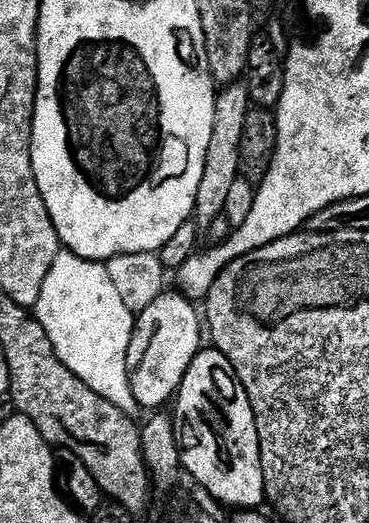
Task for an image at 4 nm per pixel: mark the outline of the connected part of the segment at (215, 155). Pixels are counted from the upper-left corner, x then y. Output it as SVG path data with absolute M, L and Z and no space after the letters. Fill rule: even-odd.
M249 84L227 85L215 96L212 139L208 143L208 155L204 159L204 179L200 179L200 191L196 191L194 204L193 220L198 222L199 230L209 230L210 225L216 223L218 217L223 216L232 183L240 177L240 143L244 139L244 119L249 115L251 108Z

